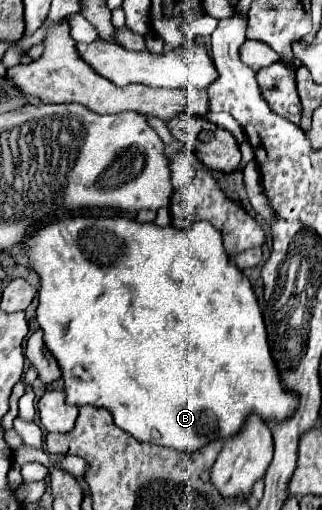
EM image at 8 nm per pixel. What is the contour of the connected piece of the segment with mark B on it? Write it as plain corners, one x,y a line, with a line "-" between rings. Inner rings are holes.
69,216
41,226
31,236
25,236
21,246
25,248
25,256
29,258
31,270
39,276
37,322
43,330
43,342
55,356
61,370
61,378
65,380
67,404
89,404
95,408
107,408
115,424
135,436
139,442
153,442
181,452
195,452
211,438
231,438
241,430
251,412
257,412
263,420
271,422
285,420
287,416
291,416
291,412
295,412
297,396
289,394
279,384
279,374
271,358
261,308
257,304
253,288
243,276
243,272
225,254
219,230
207,224
205,220
195,222
187,230
177,230
173,226
159,228
155,222
137,222
129,216

